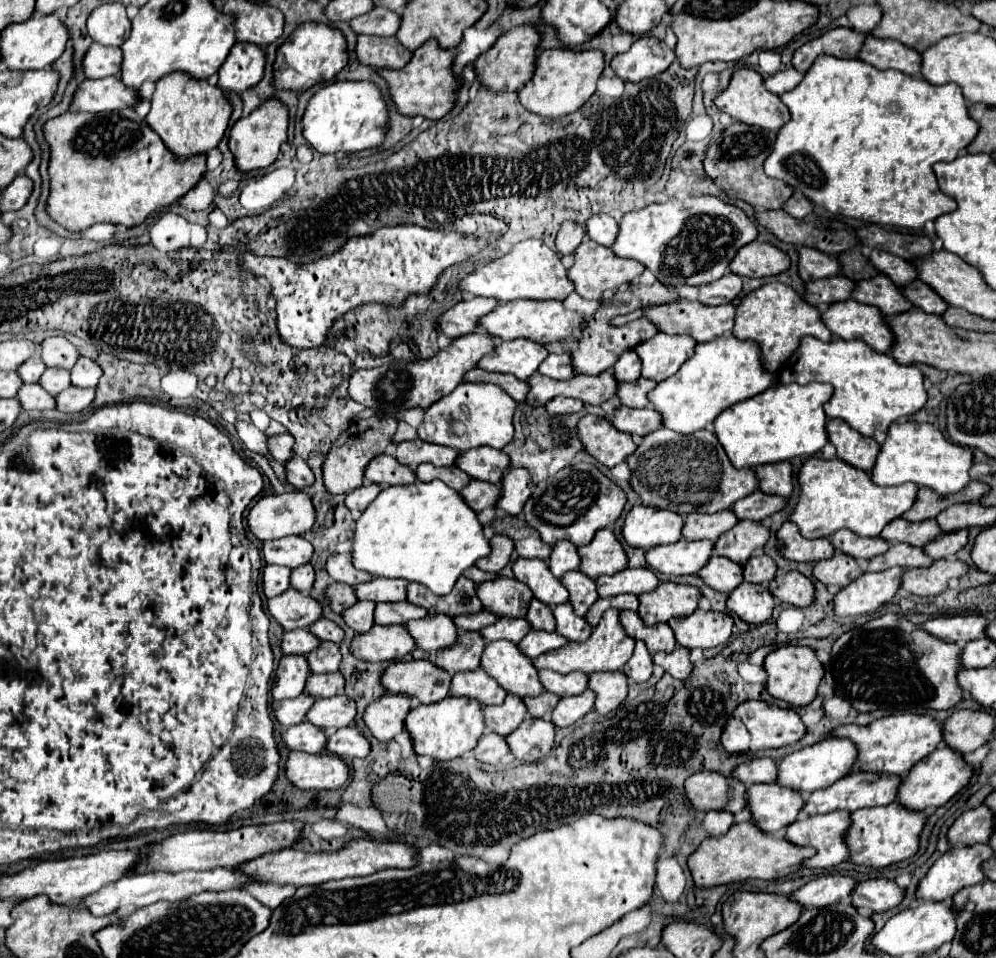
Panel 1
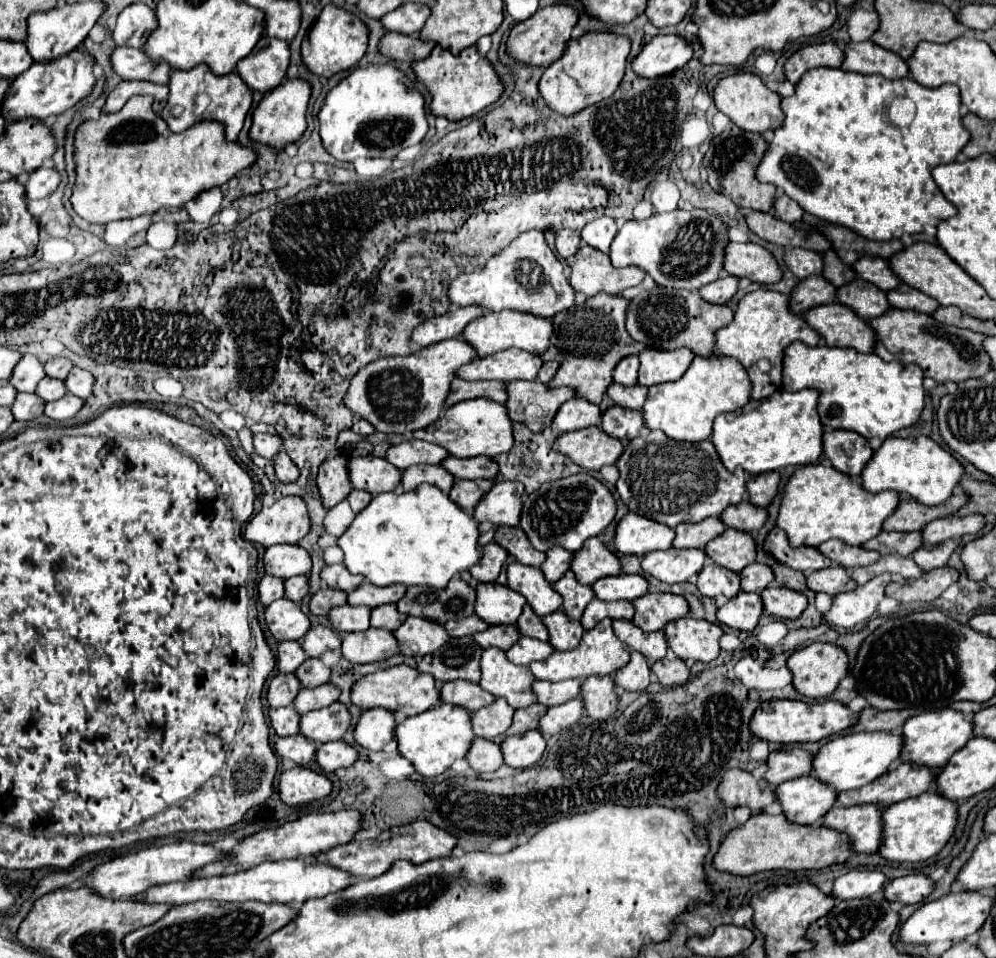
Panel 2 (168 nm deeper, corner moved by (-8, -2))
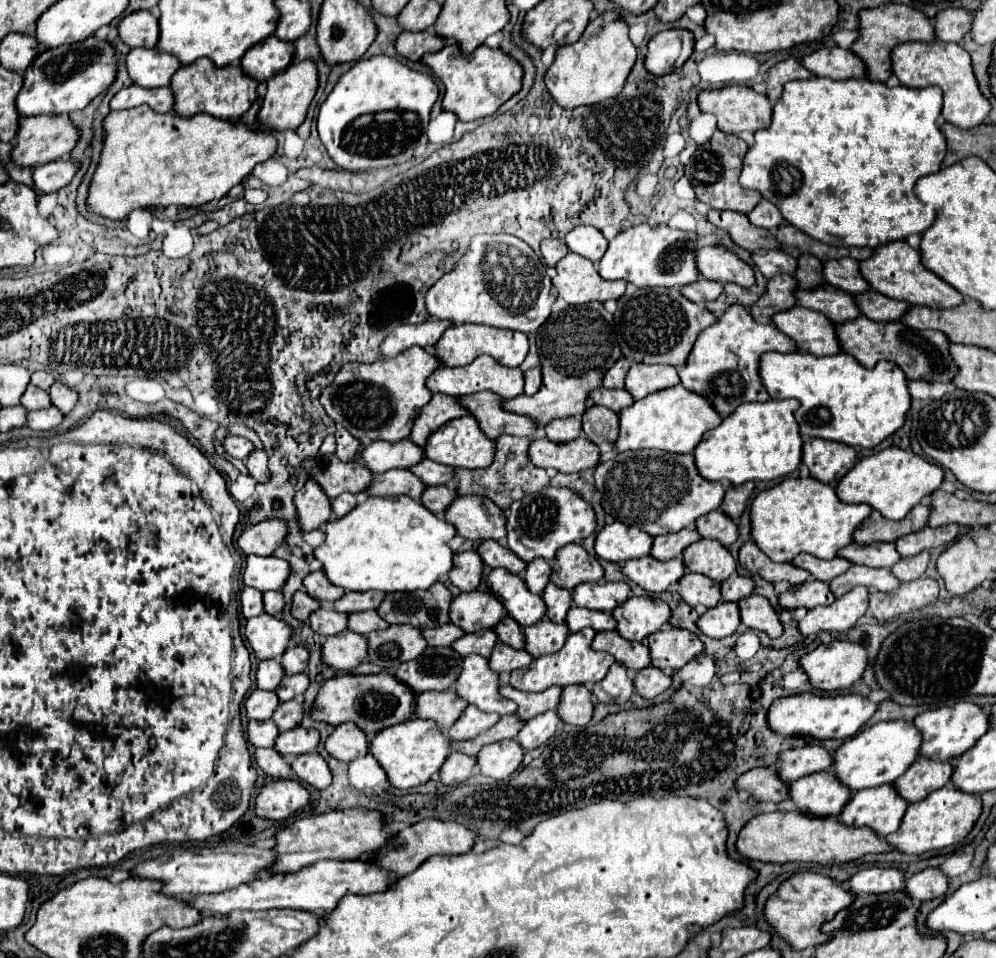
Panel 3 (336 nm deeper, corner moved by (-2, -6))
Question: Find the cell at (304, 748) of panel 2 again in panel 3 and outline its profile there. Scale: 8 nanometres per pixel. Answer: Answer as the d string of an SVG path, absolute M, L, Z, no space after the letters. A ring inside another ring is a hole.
M255 749L253 761L271 779L289 779L291 777L289 763L275 749Z

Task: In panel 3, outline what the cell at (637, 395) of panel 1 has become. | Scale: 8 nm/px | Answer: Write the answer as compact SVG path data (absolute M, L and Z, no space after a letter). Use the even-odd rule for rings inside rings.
M597 387L595 391L591 391L591 399L593 399L595 405L609 407L615 413L619 413L621 409L625 409L627 405L633 405L633 397L625 389L605 389L605 387Z

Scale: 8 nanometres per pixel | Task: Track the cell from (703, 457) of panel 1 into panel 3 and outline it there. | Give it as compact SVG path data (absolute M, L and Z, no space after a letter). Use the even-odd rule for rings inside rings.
M657 449L625 451L595 469L595 489L601 493L603 509L615 521L639 527L649 535L677 533L693 527L695 519L719 509L725 489L721 483L705 481L693 463L693 455L673 455Z

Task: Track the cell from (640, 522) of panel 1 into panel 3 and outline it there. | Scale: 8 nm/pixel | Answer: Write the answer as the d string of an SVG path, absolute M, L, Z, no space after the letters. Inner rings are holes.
M623 523L605 525L595 537L595 553L599 559L621 563L627 559L639 559L649 555L653 537L637 527L627 527Z

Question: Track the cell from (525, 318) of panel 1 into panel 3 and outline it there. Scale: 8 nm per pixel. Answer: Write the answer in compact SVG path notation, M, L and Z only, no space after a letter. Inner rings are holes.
M453 325L449 327L441 339L435 343L433 353L439 359L441 367L463 367L475 361L479 355L491 355L497 363L505 367L519 367L523 359L527 357L529 351L529 341L527 335L521 331L503 331L497 327L487 327L487 325Z

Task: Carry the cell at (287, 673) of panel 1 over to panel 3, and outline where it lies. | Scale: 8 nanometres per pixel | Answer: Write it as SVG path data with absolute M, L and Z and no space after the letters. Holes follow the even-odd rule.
M255 689L247 701L245 701L245 711L247 711L247 719L271 719L273 711L277 709L279 705L279 699L275 693L271 691L261 691L261 689Z

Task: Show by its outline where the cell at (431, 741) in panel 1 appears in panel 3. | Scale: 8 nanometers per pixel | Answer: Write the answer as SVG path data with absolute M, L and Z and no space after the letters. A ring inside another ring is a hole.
M409 719L395 727L383 729L369 741L369 753L387 773L387 781L397 789L411 789L427 783L449 755L449 739L437 729L433 721Z

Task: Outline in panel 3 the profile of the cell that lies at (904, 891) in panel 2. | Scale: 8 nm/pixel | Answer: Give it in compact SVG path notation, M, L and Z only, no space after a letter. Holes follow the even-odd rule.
M927 867L913 877L907 879L905 891L909 893L911 899L915 901L929 901L935 897L945 895L949 889L949 879L939 867Z

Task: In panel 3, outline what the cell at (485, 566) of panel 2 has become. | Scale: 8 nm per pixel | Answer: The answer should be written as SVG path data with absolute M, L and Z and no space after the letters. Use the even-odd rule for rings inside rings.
M477 551L455 553L453 567L449 571L449 581L461 591L471 591L477 589L481 581L481 571L483 571L483 561L479 559Z

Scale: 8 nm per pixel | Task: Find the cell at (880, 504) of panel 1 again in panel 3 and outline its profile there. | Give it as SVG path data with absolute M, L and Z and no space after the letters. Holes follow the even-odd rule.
M789 477L761 491L751 503L751 539L775 563L787 563L799 553L833 559L839 549L853 541L853 531L871 515L869 505L841 503L835 489L813 477Z

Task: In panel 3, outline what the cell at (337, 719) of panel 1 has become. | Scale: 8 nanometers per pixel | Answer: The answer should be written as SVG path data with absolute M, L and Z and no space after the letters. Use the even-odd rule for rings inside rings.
M295 727L291 731L281 733L275 739L275 751L279 751L279 755L283 757L297 757L315 751L317 743L319 743L319 731Z

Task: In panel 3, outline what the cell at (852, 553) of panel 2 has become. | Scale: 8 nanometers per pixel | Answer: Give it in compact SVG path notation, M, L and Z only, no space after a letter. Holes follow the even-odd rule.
M801 553L797 555L793 561L791 561L795 567L799 569L805 569L813 575L813 579L817 581L823 581L823 583L829 583L833 577L845 573L851 563L847 559L841 559L841 557L835 557L835 559L829 559L829 561L823 561L823 559L817 559L813 555L807 555L807 553Z

